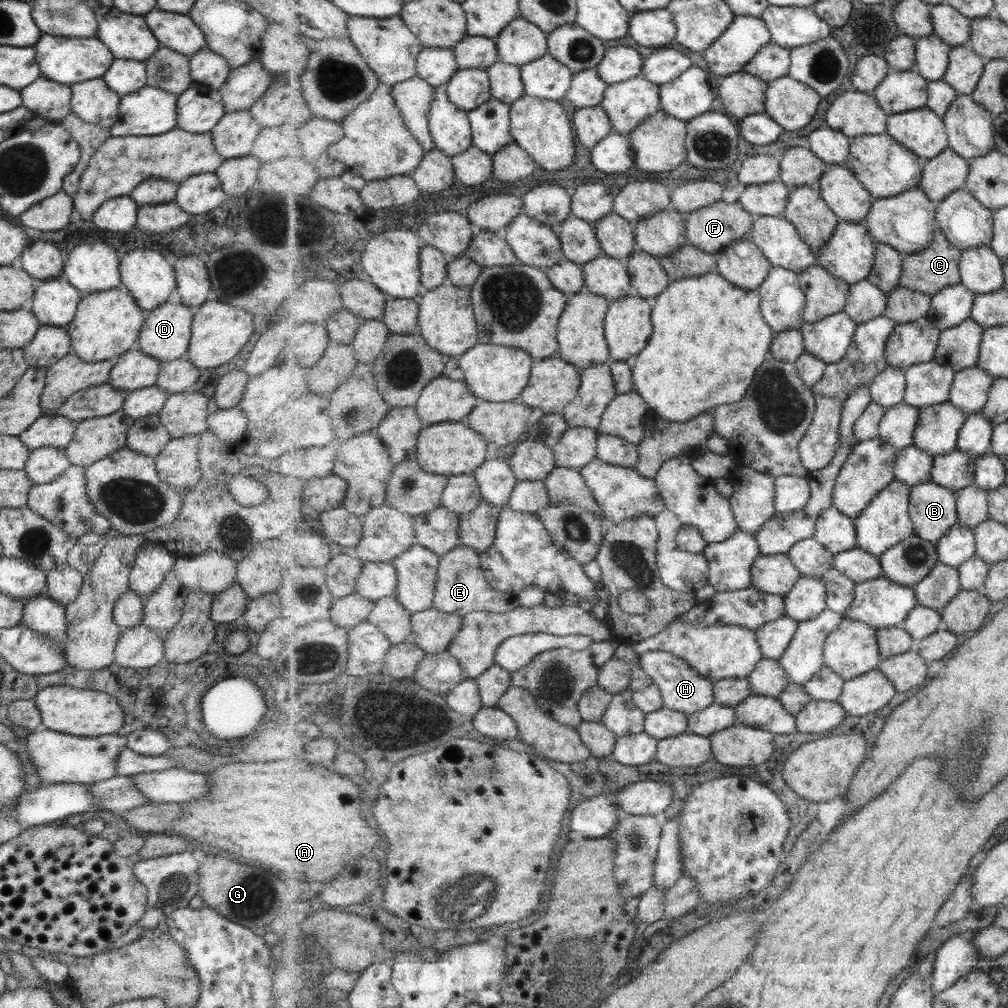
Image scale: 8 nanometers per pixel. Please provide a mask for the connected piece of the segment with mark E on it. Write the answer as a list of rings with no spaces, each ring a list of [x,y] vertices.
[[[460,545],[441,556],[434,598],[435,609],[464,617],[475,611],[509,612],[521,605],[517,594],[495,590],[489,584],[480,563],[480,553],[474,548]]]

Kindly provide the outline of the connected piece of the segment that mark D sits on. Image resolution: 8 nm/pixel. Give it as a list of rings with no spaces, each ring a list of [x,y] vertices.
[[[181,303],[160,304],[148,311],[138,332],[139,351],[160,364],[185,357],[193,310]]]

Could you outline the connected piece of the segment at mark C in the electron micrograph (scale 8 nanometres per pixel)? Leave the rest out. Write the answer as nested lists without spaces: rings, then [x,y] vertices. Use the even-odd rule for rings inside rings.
[[[939,228],[925,250],[905,257],[900,286],[933,296],[942,288],[959,284],[962,255],[963,251]]]

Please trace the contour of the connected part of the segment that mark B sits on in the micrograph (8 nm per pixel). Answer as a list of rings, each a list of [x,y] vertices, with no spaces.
[[[932,480],[912,487],[910,516],[916,525],[916,535],[937,543],[948,531],[959,523],[957,492],[945,488]]]

